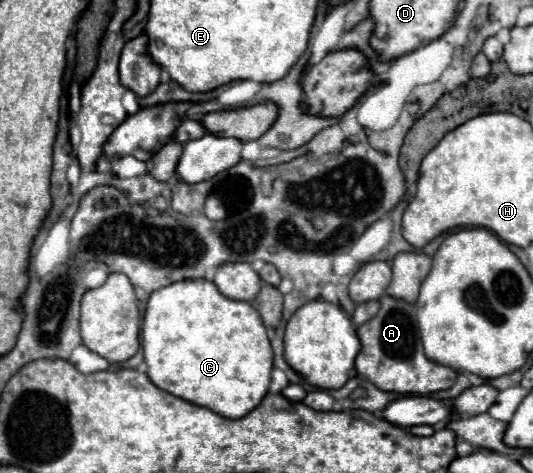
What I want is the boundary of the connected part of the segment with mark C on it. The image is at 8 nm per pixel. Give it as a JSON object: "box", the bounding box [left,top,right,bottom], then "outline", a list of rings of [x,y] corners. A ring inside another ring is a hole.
{"box":[141,280,272,418],"outline":[[[182,280],[156,290],[146,304],[142,317],[141,348],[148,366],[148,378],[164,392],[186,402],[206,406],[226,418],[242,418],[254,410],[268,394],[272,374],[272,348],[268,328],[262,324],[256,308],[222,296],[208,280]]]}

